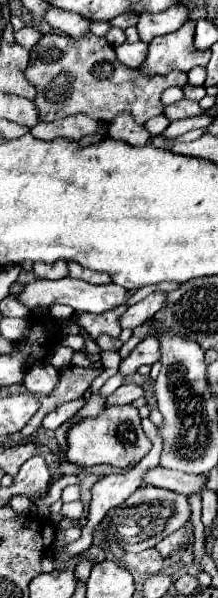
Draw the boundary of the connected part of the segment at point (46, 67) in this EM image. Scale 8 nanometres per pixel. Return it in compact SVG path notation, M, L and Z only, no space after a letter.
M47 34L45 48L33 48L29 52L25 76L37 88L33 102L39 110L39 120L47 122L61 120L77 112L83 112L97 122L111 122L119 112L131 112L139 124L145 124L149 118L163 112L161 96L164 90L172 86L183 88L187 84L187 74L179 70L165 74L167 85L167 80L163 83L159 75L145 76L127 68L117 60L113 46L95 34L87 34L81 40Z

